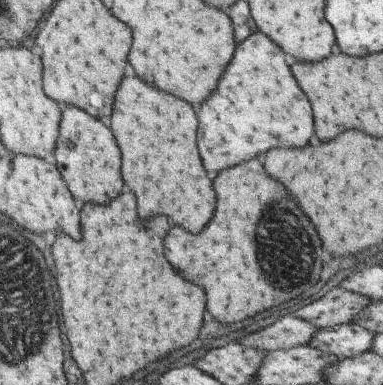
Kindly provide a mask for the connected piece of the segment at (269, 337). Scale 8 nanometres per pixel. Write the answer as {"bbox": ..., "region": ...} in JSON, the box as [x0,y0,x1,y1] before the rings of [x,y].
{"bbox":[238,314,318,351],"region":[[[292,314],[279,318],[263,330],[245,336],[238,343],[243,344],[245,347],[266,351],[287,350],[307,345],[318,330],[317,325]]]}

